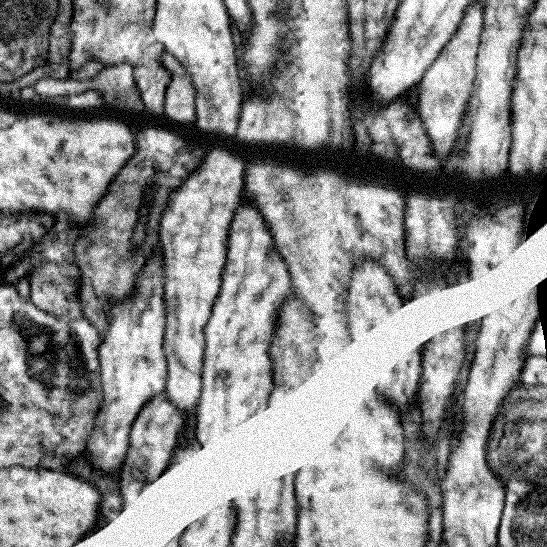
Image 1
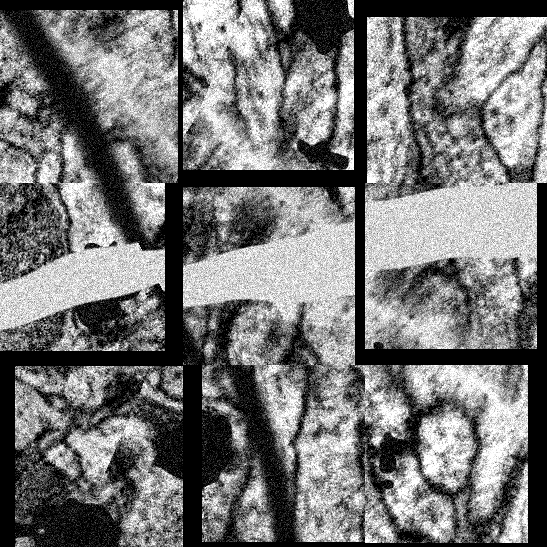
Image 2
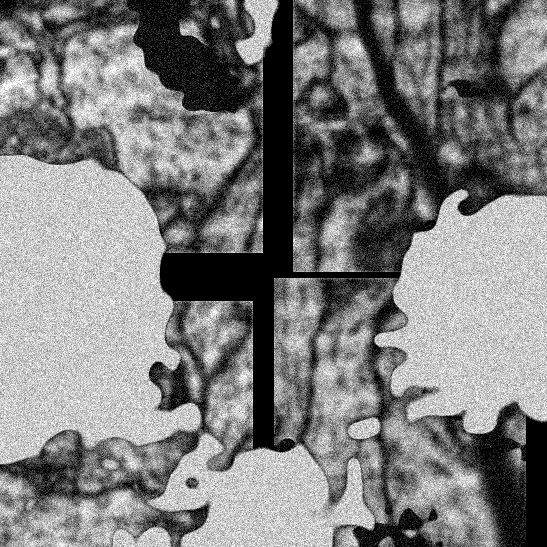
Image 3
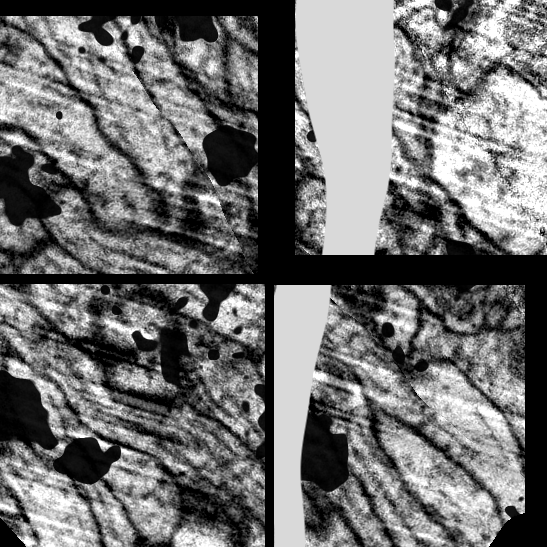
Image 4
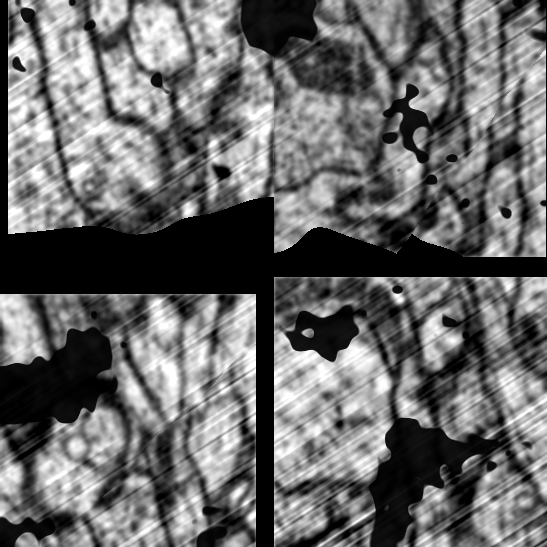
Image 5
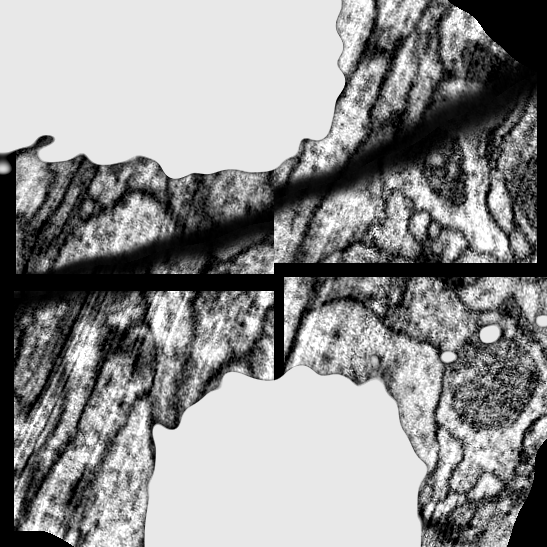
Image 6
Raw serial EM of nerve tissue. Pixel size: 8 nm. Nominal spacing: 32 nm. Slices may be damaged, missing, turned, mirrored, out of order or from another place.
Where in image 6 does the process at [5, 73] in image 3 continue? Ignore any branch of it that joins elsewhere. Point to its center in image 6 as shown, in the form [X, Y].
[499, 381]

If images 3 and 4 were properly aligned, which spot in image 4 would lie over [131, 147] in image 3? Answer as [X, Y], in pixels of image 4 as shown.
[521, 99]

